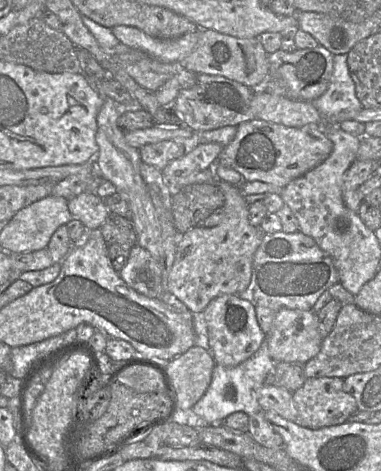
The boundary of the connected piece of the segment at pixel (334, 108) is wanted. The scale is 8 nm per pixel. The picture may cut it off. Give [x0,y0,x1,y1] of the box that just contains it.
[311,54,363,124]

